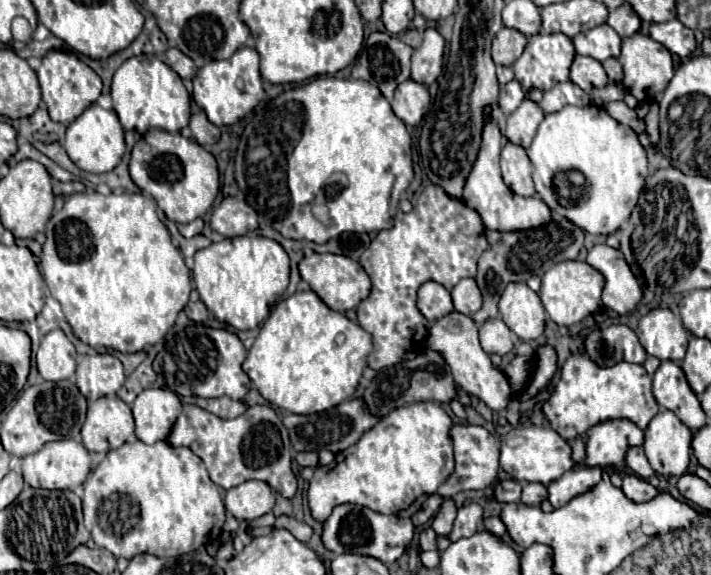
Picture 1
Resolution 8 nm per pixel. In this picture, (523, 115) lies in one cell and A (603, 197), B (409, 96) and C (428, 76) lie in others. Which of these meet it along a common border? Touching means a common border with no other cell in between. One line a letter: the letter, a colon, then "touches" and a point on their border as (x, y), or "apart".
A: touches (536, 131)
B: apart
C: apart

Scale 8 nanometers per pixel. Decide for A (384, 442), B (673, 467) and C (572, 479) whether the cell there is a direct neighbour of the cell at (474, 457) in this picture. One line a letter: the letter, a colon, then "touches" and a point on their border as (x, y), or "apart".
A: touches (453, 456)
B: apart
C: apart

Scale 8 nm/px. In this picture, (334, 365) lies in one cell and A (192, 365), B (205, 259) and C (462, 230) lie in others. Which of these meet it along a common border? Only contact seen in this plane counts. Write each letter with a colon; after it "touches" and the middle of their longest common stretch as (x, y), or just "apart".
A: touches (245, 372)
B: touches (270, 311)
C: touches (371, 338)

